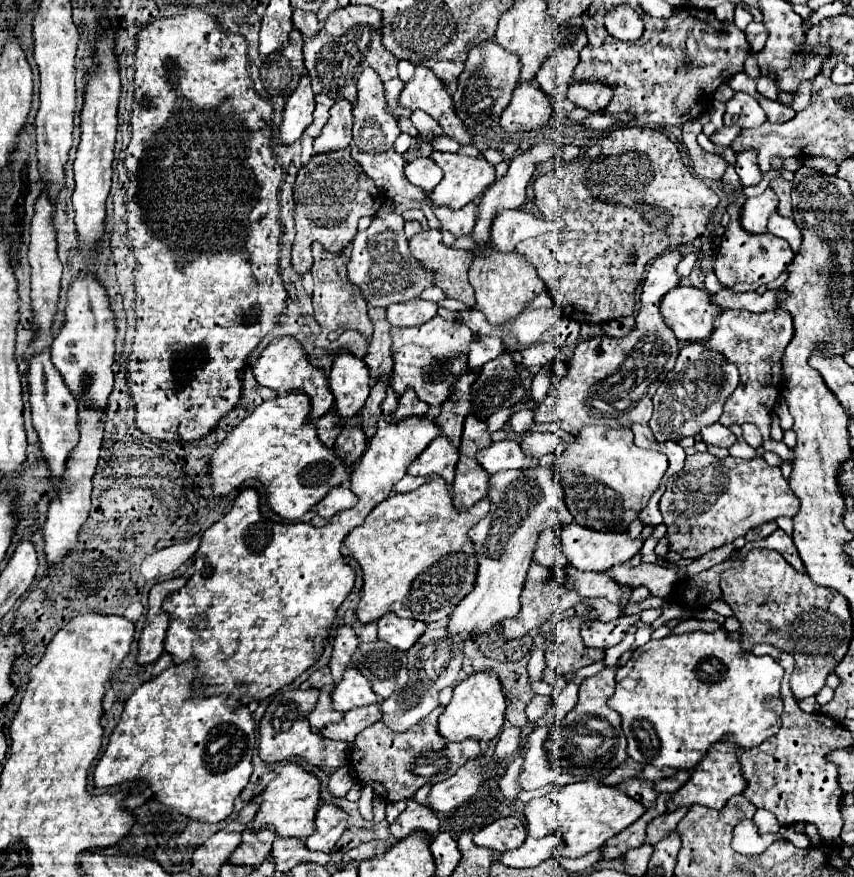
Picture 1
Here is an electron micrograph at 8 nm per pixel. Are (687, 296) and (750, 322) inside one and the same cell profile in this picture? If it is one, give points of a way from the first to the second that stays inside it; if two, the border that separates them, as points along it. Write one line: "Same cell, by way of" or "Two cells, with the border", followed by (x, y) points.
Two cells, with the border (706, 342), (713, 335), (714, 323), (717, 322), (718, 317), (723, 313), (723, 310)

